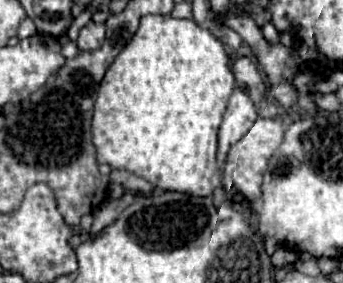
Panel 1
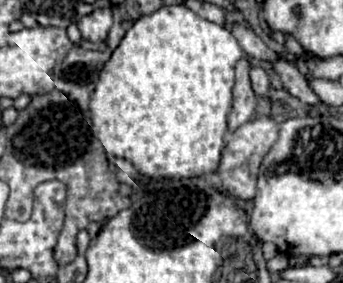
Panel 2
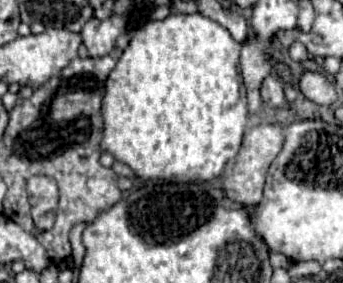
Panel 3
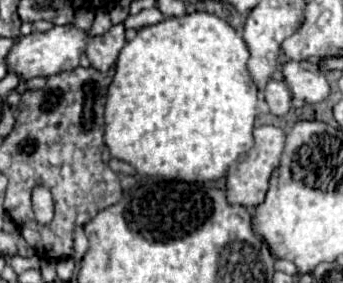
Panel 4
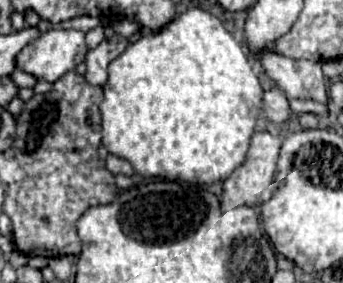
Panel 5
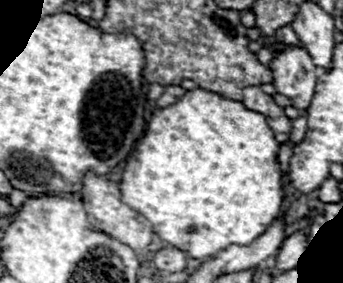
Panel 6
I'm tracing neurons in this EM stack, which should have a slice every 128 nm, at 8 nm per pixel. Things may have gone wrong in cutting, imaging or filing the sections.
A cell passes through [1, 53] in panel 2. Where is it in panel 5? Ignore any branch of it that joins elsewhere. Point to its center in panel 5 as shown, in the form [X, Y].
[52, 54]

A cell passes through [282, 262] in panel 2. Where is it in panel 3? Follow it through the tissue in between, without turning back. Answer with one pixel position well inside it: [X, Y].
[281, 279]

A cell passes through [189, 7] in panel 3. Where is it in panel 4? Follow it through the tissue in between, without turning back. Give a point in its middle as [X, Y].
[172, 7]

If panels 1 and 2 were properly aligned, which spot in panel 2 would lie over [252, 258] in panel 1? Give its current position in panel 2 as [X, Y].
[246, 259]

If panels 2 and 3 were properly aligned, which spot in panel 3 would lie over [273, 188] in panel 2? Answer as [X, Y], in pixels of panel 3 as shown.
[277, 193]

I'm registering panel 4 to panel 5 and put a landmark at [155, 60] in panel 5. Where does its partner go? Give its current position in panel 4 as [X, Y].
[160, 56]

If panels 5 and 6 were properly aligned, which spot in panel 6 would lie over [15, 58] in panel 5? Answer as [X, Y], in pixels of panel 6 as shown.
[302, 25]

